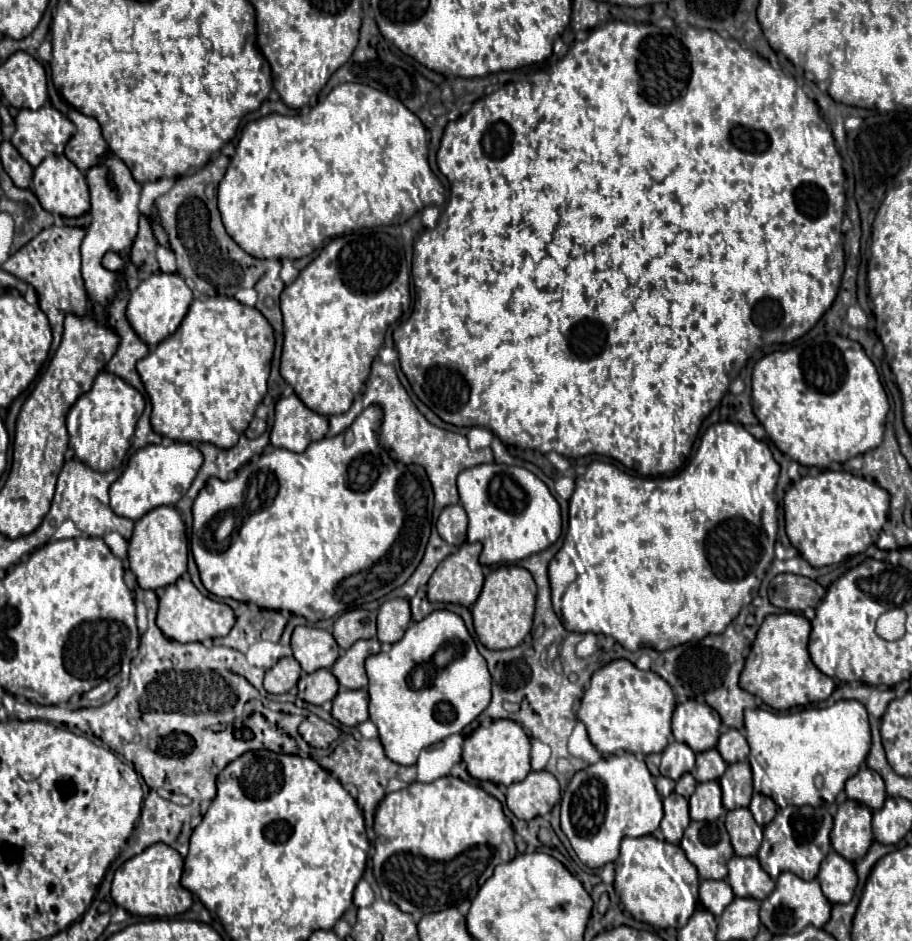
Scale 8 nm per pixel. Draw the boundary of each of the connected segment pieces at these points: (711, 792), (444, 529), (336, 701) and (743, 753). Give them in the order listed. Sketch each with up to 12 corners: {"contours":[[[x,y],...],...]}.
{"contours":[[[719,782],[697,784],[689,798],[691,820],[717,820]],[[447,506],[437,518],[437,532],[447,544],[467,540],[463,506]],[[345,690],[333,698],[331,716],[345,726],[369,718],[367,690]],[[733,728],[721,734],[717,750],[727,764],[749,756],[745,736]]]}

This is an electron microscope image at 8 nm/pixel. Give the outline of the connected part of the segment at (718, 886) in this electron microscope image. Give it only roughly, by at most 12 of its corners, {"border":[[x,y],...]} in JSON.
{"border":[[701,880],[699,900],[719,916],[733,898],[725,880]]}

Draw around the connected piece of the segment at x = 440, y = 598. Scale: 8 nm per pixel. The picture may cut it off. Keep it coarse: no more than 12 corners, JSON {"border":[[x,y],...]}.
{"border":[[479,542],[447,556],[429,602],[471,606],[483,586]]}

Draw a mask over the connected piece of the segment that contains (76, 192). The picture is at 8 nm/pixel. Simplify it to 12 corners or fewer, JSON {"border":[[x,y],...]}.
{"border":[[51,154],[35,168],[33,192],[51,214],[89,212],[85,174]]}

